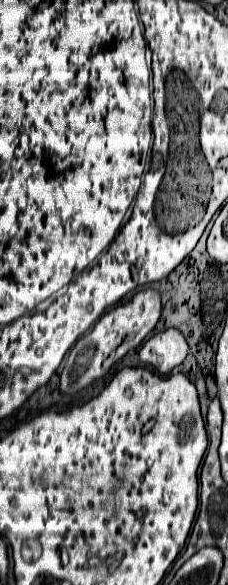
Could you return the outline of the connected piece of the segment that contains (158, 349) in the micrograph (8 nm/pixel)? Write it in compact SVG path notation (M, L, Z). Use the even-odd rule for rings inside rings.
M165 330L151 336L139 350L139 360L145 366L155 368L159 374L169 374L187 356L187 342L179 330Z

